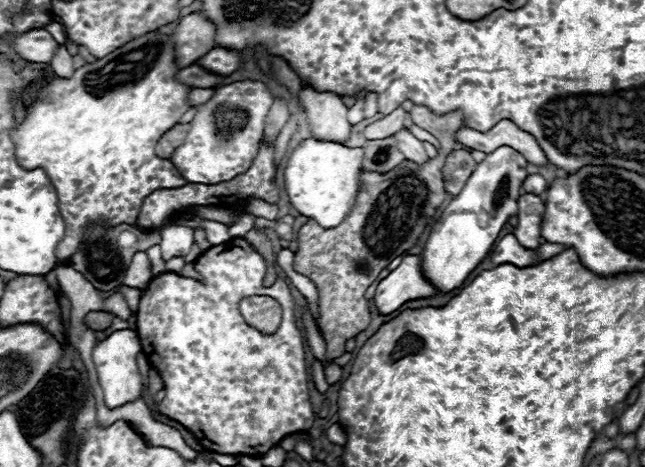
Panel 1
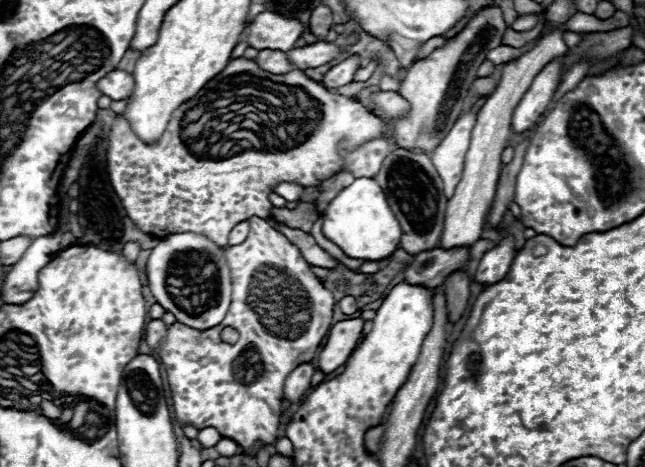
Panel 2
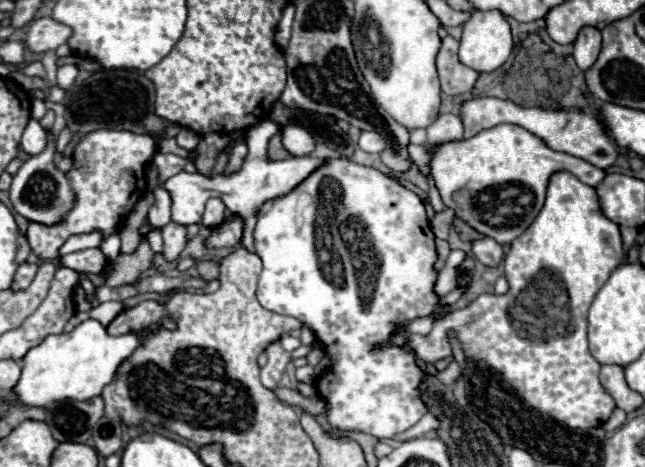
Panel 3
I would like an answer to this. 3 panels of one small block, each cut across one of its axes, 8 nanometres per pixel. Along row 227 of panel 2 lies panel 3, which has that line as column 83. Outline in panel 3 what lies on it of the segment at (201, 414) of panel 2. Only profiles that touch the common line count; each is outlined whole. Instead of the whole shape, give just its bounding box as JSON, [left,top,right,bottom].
[62,248,106,274]

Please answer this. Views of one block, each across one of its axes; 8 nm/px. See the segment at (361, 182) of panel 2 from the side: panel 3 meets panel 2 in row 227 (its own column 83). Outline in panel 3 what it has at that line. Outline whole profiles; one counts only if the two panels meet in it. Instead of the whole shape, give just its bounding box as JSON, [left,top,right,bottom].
[16,320,160,406]

